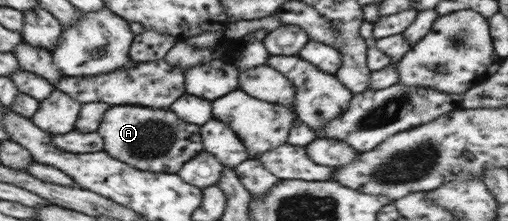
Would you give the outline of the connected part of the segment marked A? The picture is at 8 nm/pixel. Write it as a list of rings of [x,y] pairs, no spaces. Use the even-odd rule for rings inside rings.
[[[139,105],[112,106],[103,113],[97,132],[103,139],[105,153],[140,171],[176,174],[190,159],[204,152],[200,135],[201,126],[181,120],[170,108],[154,109]]]

